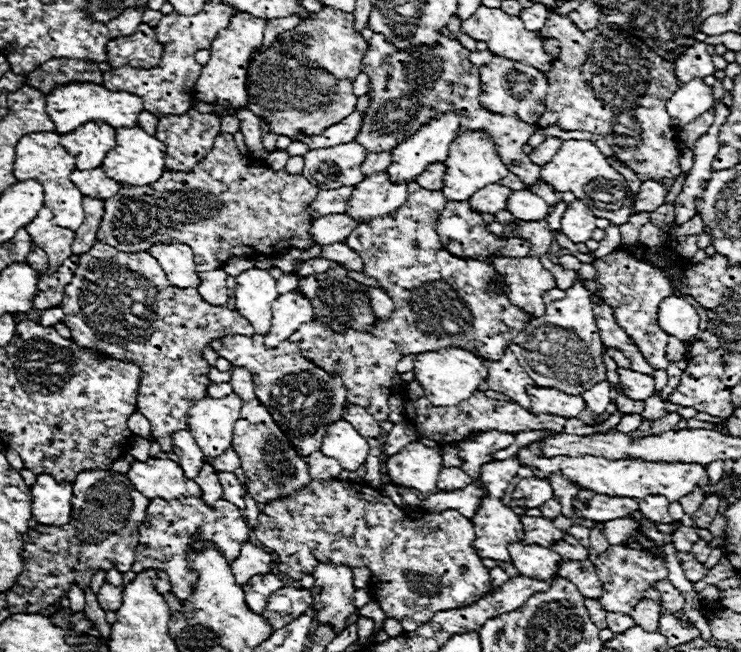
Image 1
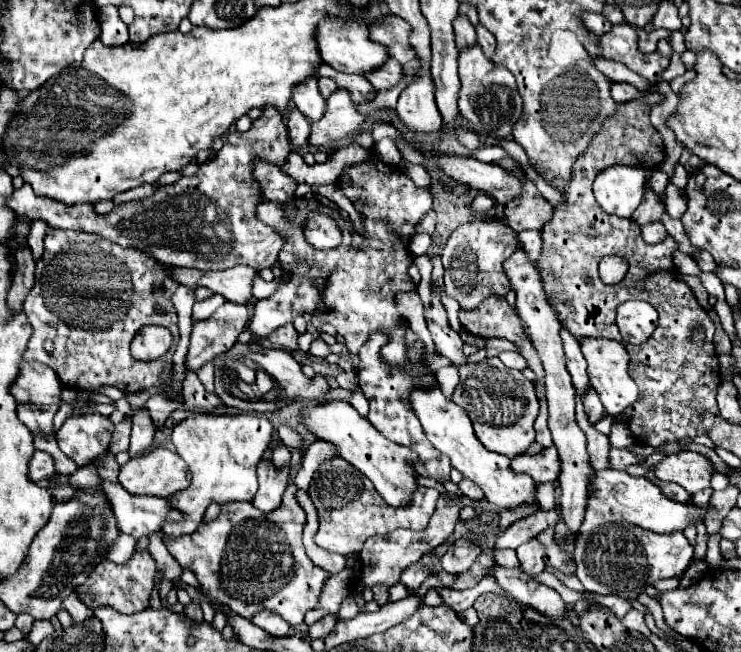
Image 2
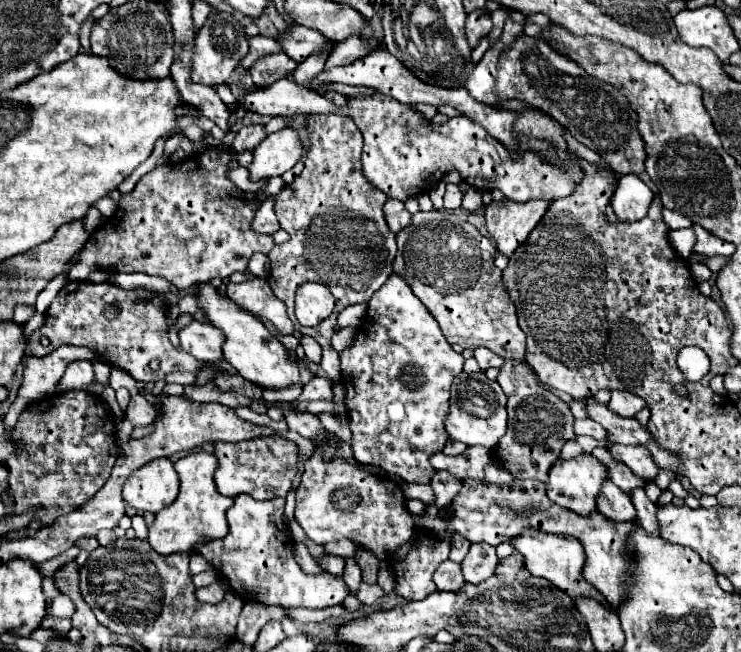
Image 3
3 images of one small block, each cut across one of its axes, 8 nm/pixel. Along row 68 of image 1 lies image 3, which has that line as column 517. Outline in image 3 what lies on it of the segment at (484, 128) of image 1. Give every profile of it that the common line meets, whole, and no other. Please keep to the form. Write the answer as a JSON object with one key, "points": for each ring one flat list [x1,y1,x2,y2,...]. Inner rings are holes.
{"points":[[506,360,500,368,500,374,496,378,500,388,504,390,508,404,508,430,502,436,502,440,494,446,492,454,496,460,518,480,534,478,540,482,546,482,546,472,550,470,550,464,558,460,558,454,566,440,574,436,572,422,574,416,566,402,562,402,552,392,540,388,536,384,536,376,530,372,530,368,518,360]]}

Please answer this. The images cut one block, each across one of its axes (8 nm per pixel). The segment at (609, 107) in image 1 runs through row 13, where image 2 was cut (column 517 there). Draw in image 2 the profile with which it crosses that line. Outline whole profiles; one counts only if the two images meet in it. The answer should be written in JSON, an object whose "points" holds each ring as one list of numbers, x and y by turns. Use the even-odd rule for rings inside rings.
{"points":[[530,538,526,544,516,548,516,554,520,558,520,566,526,574,540,574,544,570,544,544,538,538]]}

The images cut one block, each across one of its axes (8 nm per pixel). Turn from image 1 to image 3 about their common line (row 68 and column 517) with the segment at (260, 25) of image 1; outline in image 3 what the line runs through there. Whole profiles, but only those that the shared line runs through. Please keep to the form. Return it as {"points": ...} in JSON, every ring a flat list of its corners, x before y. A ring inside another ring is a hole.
{"points":[[508,198,494,200,486,206,486,228,490,236,496,240,496,248,510,256,526,238,528,232,536,228,536,224,546,214,550,202,534,200,534,202,514,202]]}

